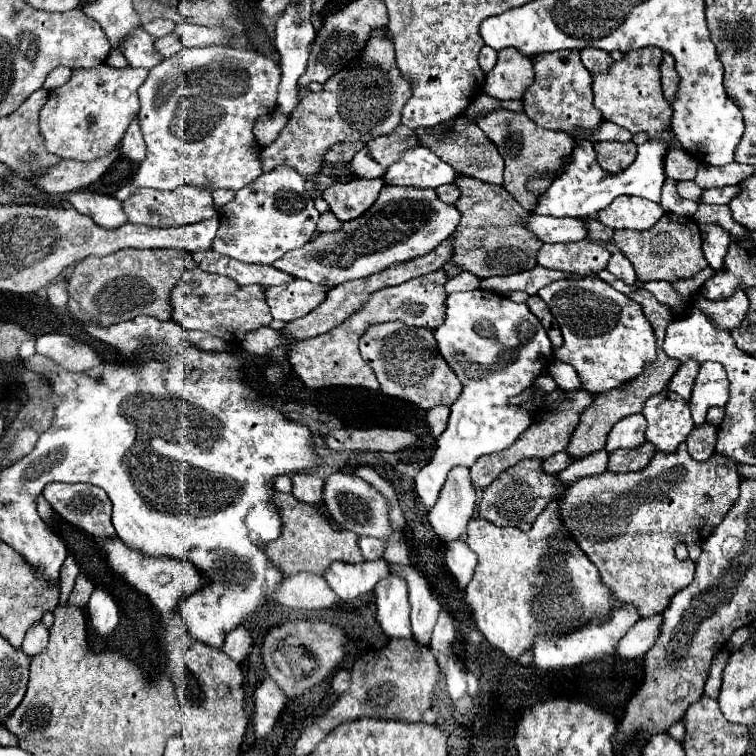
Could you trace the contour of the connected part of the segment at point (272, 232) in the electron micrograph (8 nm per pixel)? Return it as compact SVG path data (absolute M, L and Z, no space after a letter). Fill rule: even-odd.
M278 165L278 169L262 173L258 179L242 187L236 197L224 205L212 251L244 263L272 265L286 251L310 243L316 235L318 219L320 213L314 207L304 177L286 165Z

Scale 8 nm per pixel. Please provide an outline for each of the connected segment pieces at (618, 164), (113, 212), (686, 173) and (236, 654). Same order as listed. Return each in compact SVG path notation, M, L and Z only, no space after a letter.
M598 143L594 145L598 165L608 173L620 173L622 169L630 167L636 159L636 145L630 143Z
M72 191L64 195L76 211L88 215L96 225L104 229L118 229L128 223L126 213L122 209L122 201L108 195L98 195L92 191Z
M670 149L664 157L664 173L668 179L694 179L696 177L696 161L680 151L680 149Z
M240 625L238 629L234 629L234 631L230 631L226 635L226 641L224 641L222 651L230 659L234 659L236 663L242 663L248 657L250 647L252 647L252 635L250 635L250 631L244 625Z

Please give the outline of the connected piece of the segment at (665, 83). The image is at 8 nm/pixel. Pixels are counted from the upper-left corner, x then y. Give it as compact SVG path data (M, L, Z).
M664 53L664 59L662 59L662 89L664 89L664 97L668 103L672 103L676 99L676 93L678 93L678 83L680 83L680 77L674 69L674 59Z

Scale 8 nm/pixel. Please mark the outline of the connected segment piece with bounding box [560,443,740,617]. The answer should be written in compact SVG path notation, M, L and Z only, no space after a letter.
M678 445L676 451L664 453L656 451L652 461L634 473L612 473L606 471L598 477L584 477L574 487L570 487L562 499L560 515L566 525L566 529L572 533L572 537L578 541L582 551L590 557L590 561L598 567L602 583L606 583L614 597L622 603L630 603L636 607L640 617L652 617L664 613L670 599L690 585L694 579L694 563L692 561L678 561L674 555L676 543L702 543L706 537L710 537L712 529L722 523L722 517L728 513L728 509L734 505L734 501L740 495L740 483L736 475L736 461L730 461L726 457L718 457L714 453L708 461L694 461L686 445Z

